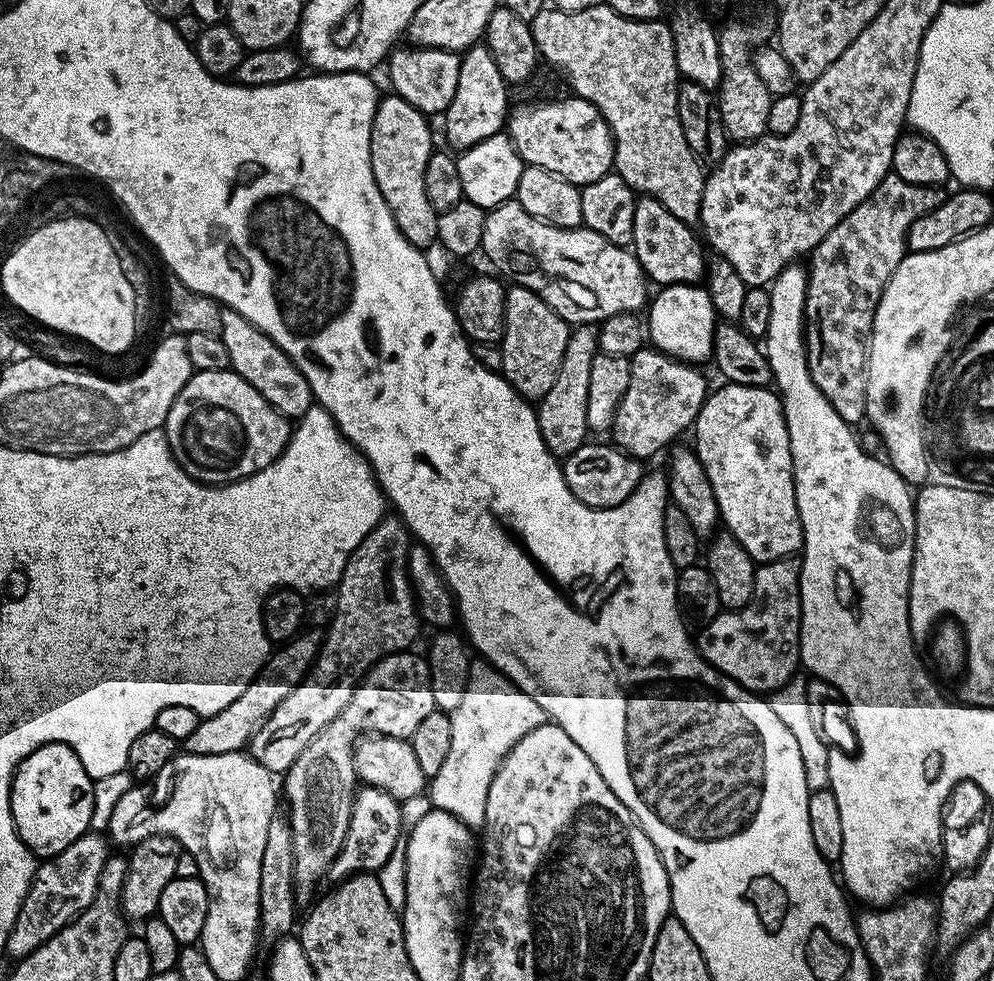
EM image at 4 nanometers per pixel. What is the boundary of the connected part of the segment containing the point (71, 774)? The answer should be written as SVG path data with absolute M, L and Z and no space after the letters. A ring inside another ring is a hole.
M44 744L16 767L10 806L16 832L40 858L57 856L93 827L97 785L86 774L78 754L65 744Z

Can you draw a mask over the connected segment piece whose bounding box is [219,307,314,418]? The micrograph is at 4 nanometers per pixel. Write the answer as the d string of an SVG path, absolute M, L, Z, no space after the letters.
M221 307L220 313L222 330L219 336L222 342L226 342L232 363L231 371L246 378L246 382L250 382L250 386L254 386L254 390L258 390L258 394L262 394L262 398L266 398L266 402L270 402L270 406L277 408L283 416L299 418L306 414L306 410L313 408L310 382L306 382L302 370L294 366L291 358L269 336L246 322L246 318L242 318L242 314L238 314L233 308Z

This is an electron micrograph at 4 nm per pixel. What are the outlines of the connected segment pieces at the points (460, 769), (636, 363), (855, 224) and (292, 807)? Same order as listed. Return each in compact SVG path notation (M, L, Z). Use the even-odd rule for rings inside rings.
M487 662L473 663L468 669L468 685L466 694L462 698L458 710L450 713L452 721L450 722L450 754L446 754L446 762L442 765L442 770L431 777L430 783L426 788L426 795L432 802L433 809L441 812L449 812L457 816L461 822L473 830L479 829L486 818L486 794L490 794L490 782L506 754L530 730L546 723L546 717L542 706L530 698L516 684L511 684L508 679L493 668Z
M651 346L639 348L630 358L632 361L632 373L630 374L630 386L614 414L614 422L610 429L611 443L637 460L647 461L647 456L656 456L664 447L667 449L684 431L691 429L696 422L696 415L710 391L710 385L704 381L699 367L685 364L683 360L675 360L673 356L667 356L665 352L657 352Z
M894 174L884 176L882 182L878 182L878 186L875 190L873 190L861 204L854 206L854 210L850 210L850 214L846 214L846 218L842 218L842 220L838 222L838 226L834 226L810 253L812 265L807 265L806 268L808 274L808 289L806 290L806 306L804 307L804 345L808 347L808 369L810 370L810 378L814 382L814 386L818 386L818 390L822 390L826 402L830 402L830 406L834 406L834 410L838 410L840 417L842 417L846 423L853 426L859 425L859 420L863 421L868 414L866 410L868 341L872 339L874 314L878 310L878 302L882 298L884 288L890 282L894 270L898 270L898 262L902 262L902 258L908 252L908 231L910 230L910 226L914 226L914 222L922 214L926 214L930 210L934 210L944 204L946 199L946 192L944 191L945 189L940 186L927 188L926 186L918 186L914 182L902 182L902 178L898 178Z
M412 650L394 652L377 664L373 664L363 679L357 683L354 694L350 702L346 702L342 714L338 714L338 718L334 718L330 726L326 726L318 733L306 746L306 750L302 750L298 758L294 758L287 772L283 773L282 796L283 799L284 796L288 799L286 815L290 822L290 830L294 834L294 886L297 905L304 906L304 903L307 905L313 899L312 887L320 879L322 881L325 879L332 859L340 853L340 847L346 838L350 801L358 791L354 755L358 741L365 734L393 736L399 740L411 738L414 730L422 723L422 718L426 718L426 714L430 714L436 708L434 690L430 686L427 659L423 655L415 656L414 653L415 651Z

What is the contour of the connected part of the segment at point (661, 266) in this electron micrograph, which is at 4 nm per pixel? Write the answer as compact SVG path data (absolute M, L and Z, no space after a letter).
M641 195L634 206L634 234L630 245L645 277L653 285L695 284L706 276L706 255L700 249L702 240L689 225L684 224L662 202L652 196Z

